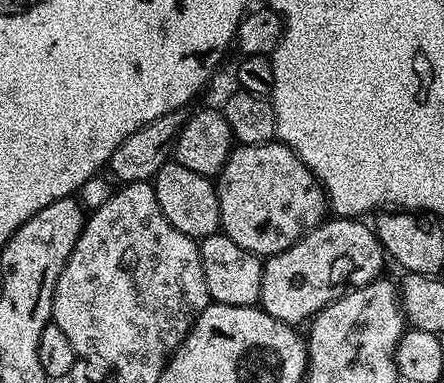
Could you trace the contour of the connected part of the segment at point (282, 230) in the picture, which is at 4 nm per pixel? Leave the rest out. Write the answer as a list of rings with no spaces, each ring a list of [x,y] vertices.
[[[278,140],[256,146],[236,145],[217,176],[215,191],[221,208],[219,224],[222,233],[227,234],[233,244],[241,244],[241,248],[260,256],[285,252],[285,248],[297,244],[304,234],[320,226],[329,214],[329,199],[322,184],[307,165]]]

